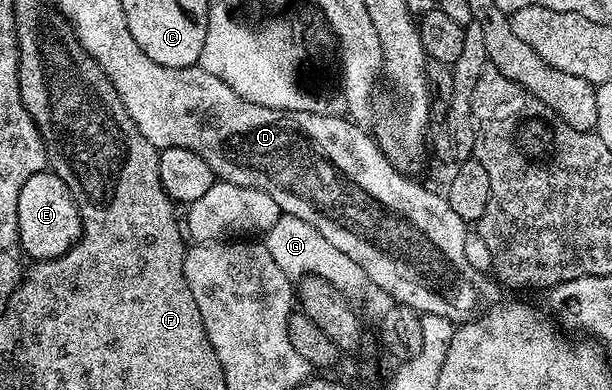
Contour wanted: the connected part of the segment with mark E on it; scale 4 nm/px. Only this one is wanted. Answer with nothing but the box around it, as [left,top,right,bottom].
[18,171,82,262]

